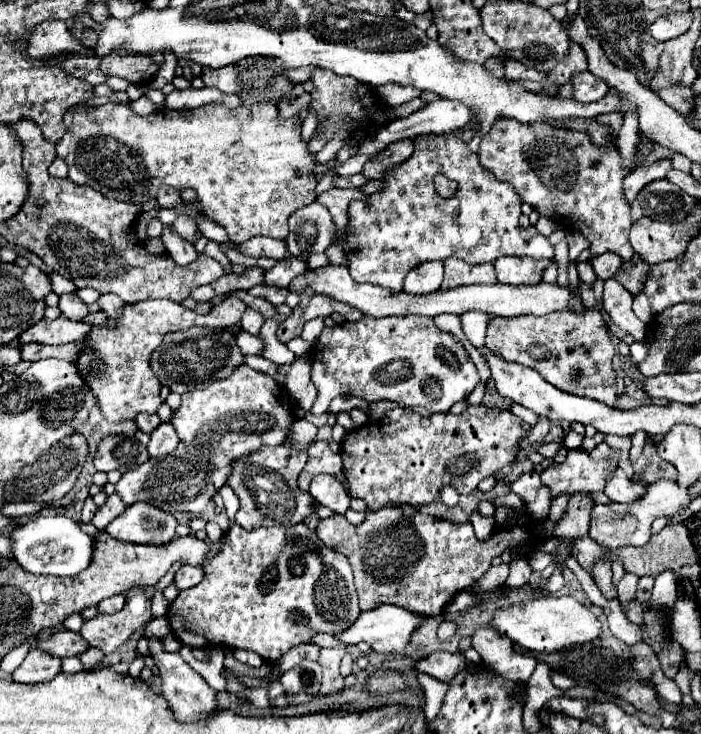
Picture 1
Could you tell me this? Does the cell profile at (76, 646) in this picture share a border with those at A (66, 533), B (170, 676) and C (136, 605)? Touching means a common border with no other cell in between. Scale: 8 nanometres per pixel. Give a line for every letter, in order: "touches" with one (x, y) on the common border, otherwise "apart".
A: apart
B: apart
C: touches (84, 639)

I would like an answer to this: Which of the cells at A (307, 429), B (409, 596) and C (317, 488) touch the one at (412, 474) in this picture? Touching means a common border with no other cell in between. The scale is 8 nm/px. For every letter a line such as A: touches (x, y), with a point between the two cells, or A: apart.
A: apart
B: touches (393, 504)
C: touches (346, 487)

